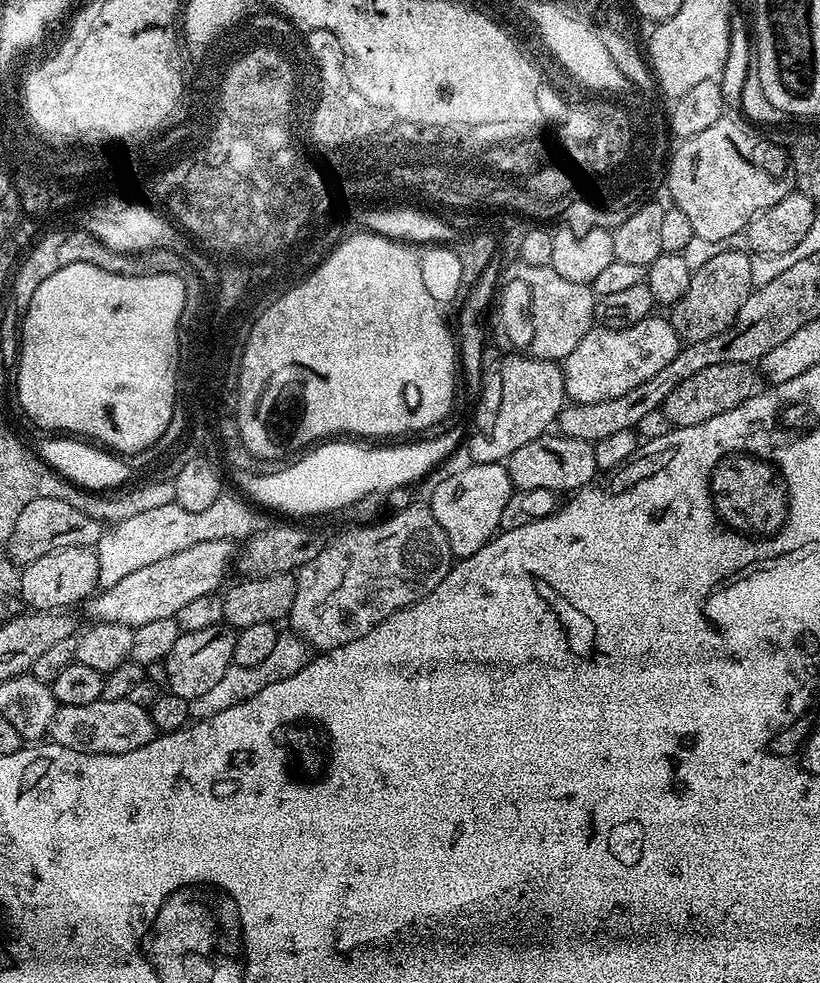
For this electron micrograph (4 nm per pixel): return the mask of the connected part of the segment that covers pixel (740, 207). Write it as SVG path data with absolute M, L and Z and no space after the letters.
M726 114L721 120L714 122L714 126L702 130L702 134L694 134L683 141L679 145L681 148L671 153L666 164L666 184L668 180L671 203L688 215L690 226L694 226L694 236L698 238L716 240L739 237L758 213L774 206L774 202L782 202L782 198L786 198L786 194L794 188L789 153L784 153L774 141L751 132L756 130L749 127L743 119L731 120L731 117Z

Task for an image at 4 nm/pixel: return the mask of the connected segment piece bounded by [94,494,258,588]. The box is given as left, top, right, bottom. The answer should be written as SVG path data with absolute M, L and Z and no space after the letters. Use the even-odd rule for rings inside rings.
M221 494L213 504L206 506L206 510L186 510L181 504L173 503L113 523L107 530L101 531L100 541L94 546L100 584L104 588L113 588L126 578L126 574L134 574L134 570L142 570L142 566L150 566L161 558L170 558L170 554L178 554L178 550L186 550L198 542L227 539L238 542L251 536L257 531L258 523L252 513L253 505L244 500Z

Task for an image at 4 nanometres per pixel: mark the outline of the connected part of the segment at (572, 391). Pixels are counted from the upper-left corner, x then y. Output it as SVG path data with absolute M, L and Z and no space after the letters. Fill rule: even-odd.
M659 314L647 316L642 322L634 322L634 326L625 328L593 326L562 361L567 399L589 404L618 398L626 394L626 390L646 382L646 378L654 378L662 366L670 366L674 354L678 354L681 347L680 335L674 330L671 319L664 317L663 320Z

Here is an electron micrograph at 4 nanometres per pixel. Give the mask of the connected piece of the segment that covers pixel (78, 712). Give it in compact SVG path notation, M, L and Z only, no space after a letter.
M95 700L90 706L59 705L48 731L51 743L86 754L130 754L157 736L148 708L129 700Z

